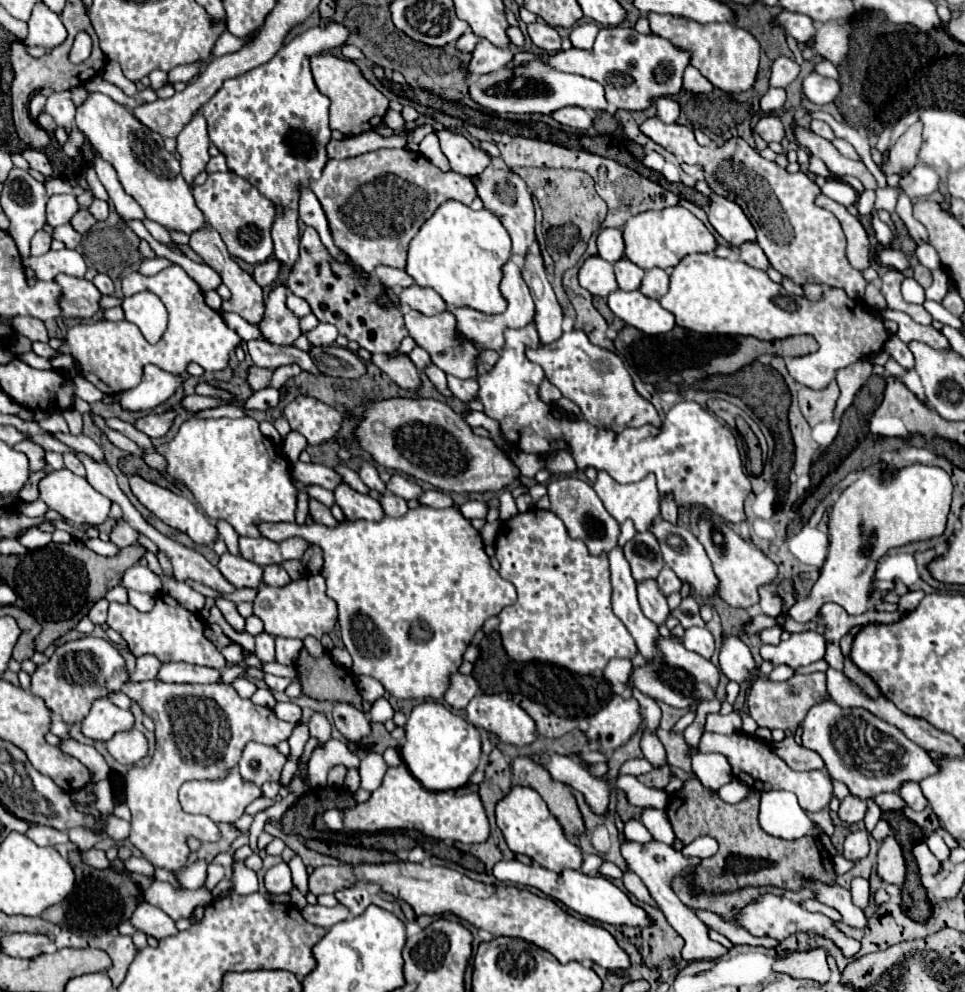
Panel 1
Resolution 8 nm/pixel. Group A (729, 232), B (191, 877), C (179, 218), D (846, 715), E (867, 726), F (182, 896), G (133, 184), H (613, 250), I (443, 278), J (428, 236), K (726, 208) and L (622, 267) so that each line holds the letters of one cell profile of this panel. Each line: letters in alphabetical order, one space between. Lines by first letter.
A K
B
C G
D E
F
H
I J
L

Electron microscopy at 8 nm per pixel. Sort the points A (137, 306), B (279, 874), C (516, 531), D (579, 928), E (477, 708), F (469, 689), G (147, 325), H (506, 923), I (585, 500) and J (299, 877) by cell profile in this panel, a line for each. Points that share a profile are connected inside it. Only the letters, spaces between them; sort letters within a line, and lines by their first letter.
A G
B
C
D H
E
F
I
J

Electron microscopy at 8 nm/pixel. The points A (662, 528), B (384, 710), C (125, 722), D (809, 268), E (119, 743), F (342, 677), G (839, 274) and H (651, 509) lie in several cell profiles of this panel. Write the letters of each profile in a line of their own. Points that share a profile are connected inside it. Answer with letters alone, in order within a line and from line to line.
A
B
C
D G
E
F
H

